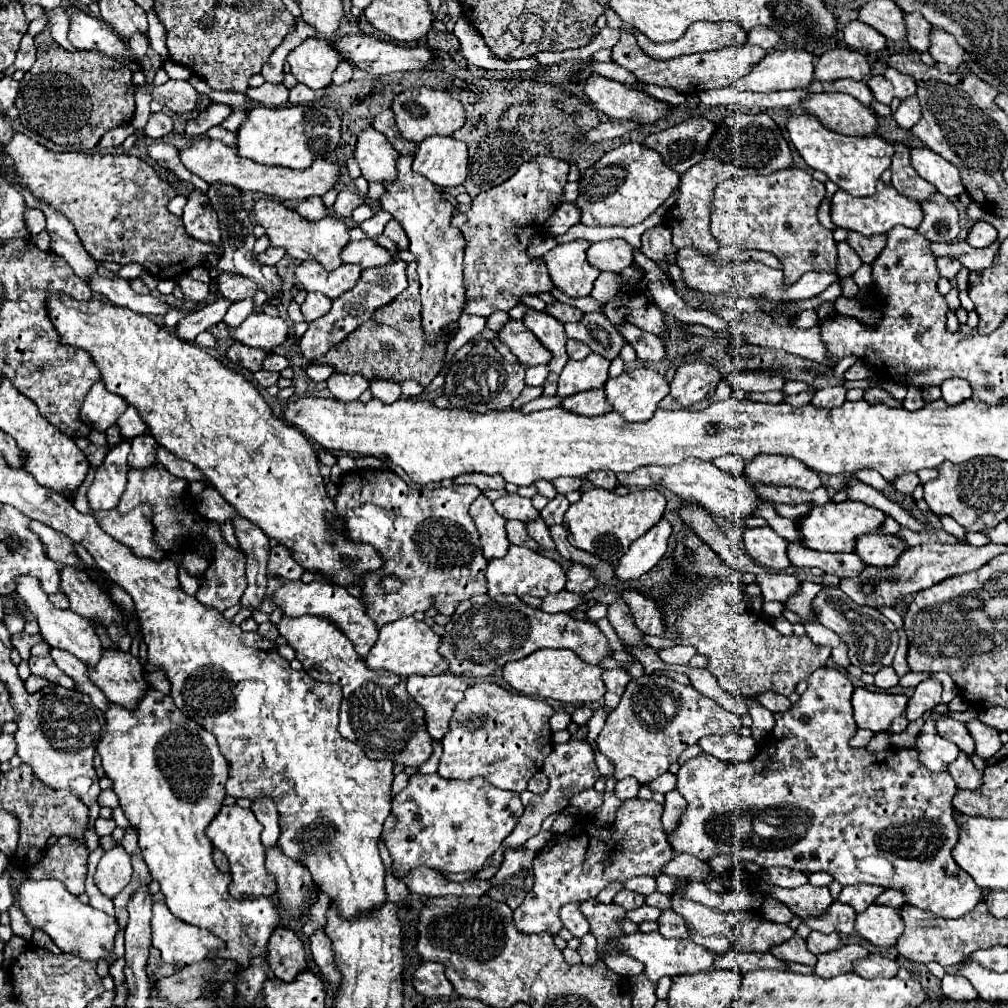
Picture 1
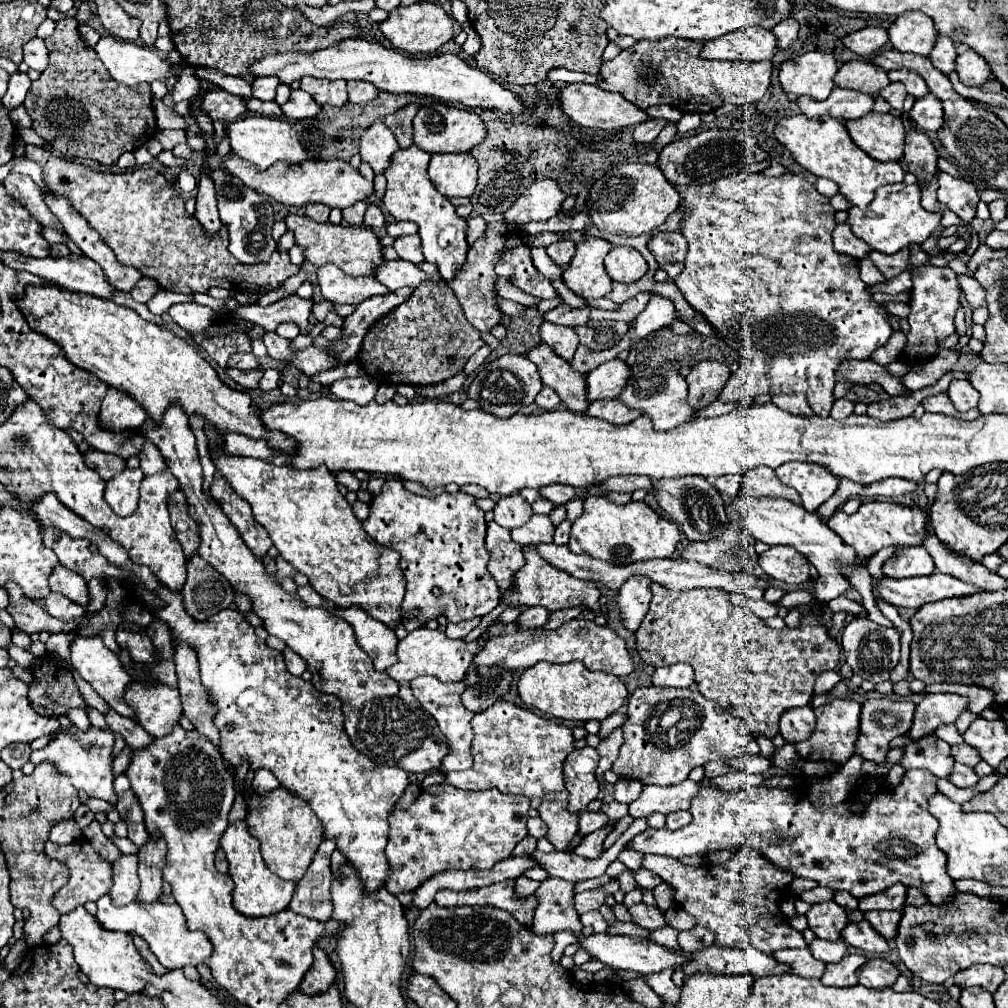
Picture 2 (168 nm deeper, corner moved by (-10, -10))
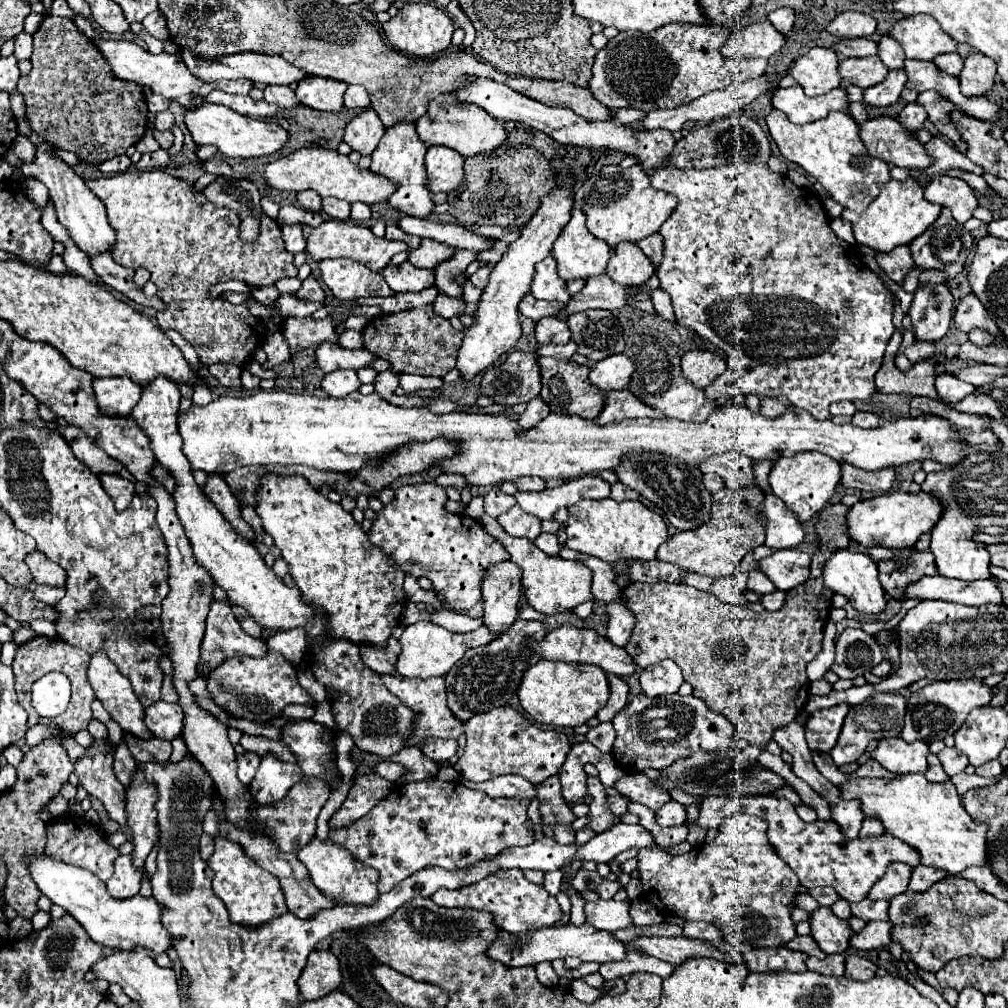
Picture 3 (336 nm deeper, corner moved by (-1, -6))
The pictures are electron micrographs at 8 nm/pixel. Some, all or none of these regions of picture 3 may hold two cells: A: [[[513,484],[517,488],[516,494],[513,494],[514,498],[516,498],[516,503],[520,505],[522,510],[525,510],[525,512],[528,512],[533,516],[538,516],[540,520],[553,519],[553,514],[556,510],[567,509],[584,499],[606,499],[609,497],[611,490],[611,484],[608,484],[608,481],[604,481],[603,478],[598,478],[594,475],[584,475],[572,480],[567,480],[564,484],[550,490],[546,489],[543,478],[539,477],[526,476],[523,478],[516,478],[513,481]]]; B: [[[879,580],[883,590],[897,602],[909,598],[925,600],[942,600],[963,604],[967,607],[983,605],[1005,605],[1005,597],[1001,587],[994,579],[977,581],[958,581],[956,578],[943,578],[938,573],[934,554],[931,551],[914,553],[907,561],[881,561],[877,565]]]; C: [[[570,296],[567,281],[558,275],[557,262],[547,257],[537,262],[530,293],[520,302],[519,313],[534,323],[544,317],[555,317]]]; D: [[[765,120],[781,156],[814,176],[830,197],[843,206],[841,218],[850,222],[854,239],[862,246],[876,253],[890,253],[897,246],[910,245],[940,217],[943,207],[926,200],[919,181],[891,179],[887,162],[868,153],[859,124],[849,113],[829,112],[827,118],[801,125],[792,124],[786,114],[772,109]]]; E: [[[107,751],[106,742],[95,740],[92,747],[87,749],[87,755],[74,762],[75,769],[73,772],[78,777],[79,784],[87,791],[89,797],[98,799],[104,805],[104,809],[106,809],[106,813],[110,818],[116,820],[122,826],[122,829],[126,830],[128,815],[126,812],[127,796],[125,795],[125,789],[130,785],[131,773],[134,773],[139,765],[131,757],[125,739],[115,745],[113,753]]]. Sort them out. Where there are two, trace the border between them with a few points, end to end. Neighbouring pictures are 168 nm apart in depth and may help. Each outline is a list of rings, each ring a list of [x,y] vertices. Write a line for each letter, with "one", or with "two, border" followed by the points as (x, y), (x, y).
A: two, border (545, 489), (539, 491), (517, 491)
B: two, border (939, 573), (923, 576), (911, 584), (905, 590), (905, 597)
C: two, border (529, 294), (531, 293), (540, 299), (556, 300), (564, 303)
D: two, border (891, 179), (879, 190), (875, 198), (862, 211), (857, 212), (853, 209), (844, 209)
E: two, border (113, 753), (112, 766), (114, 775), (125, 787)

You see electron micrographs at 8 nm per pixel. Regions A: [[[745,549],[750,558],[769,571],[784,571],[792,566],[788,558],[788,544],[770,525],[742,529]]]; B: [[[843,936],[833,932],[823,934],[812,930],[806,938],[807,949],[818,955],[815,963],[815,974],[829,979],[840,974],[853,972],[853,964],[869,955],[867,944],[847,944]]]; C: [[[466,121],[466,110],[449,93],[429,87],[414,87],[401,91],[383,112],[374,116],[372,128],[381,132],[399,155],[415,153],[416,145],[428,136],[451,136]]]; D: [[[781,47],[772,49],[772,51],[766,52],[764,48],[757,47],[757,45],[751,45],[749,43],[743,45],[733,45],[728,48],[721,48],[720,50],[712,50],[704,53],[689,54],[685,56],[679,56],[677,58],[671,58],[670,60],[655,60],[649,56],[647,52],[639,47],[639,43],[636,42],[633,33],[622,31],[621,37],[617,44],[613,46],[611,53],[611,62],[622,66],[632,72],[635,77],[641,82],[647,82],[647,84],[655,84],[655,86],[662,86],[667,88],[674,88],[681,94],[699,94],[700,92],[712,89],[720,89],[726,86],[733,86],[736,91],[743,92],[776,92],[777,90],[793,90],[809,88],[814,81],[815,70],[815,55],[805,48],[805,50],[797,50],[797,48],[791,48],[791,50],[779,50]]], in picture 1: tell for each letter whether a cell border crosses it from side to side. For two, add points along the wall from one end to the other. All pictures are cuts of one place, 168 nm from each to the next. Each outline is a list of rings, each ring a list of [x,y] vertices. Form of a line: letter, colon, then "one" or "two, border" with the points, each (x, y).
A: one
B: two, border (843, 941), (837, 947), (818, 955)
C: two, border (389, 107), (394, 115), (397, 130), (407, 140), (416, 144)
D: two, border (767, 52), (748, 72), (732, 85)

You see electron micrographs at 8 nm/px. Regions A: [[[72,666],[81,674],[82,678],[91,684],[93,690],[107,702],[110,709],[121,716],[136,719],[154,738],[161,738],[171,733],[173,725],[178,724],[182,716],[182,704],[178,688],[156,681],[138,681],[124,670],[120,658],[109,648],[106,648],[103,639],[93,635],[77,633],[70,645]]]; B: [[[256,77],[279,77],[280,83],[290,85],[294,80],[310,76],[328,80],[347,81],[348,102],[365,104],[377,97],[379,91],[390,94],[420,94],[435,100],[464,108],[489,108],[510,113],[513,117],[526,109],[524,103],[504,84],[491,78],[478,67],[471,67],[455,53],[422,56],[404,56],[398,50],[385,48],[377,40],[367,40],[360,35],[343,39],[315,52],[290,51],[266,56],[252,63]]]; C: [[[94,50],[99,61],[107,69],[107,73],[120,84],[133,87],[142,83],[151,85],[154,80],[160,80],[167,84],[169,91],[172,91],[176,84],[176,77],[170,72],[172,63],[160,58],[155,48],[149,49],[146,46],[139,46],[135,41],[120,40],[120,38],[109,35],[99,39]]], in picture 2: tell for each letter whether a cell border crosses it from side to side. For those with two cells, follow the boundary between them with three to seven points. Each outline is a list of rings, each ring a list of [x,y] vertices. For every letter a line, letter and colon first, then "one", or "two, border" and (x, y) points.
A: two, border (134, 679), (125, 687), (123, 700), (132, 710), (135, 718)
B: two, border (347, 81), (367, 81), (380, 90)
C: one

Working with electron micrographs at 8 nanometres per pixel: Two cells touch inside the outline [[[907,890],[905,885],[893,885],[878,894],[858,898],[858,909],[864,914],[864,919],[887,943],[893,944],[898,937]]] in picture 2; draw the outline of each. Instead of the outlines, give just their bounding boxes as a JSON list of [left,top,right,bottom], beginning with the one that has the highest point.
[[858,885,907,915],[864,911,902,944]]

